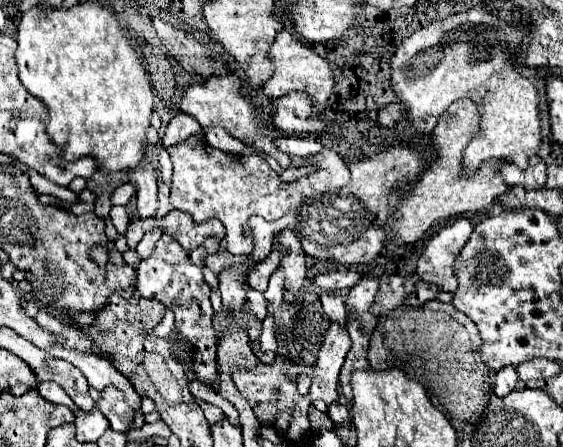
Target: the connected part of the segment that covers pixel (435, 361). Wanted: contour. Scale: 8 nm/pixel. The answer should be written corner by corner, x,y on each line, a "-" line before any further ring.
431,300
425,306
395,308
387,316
379,316
369,344
369,362
373,370
399,368
423,384
435,408
457,422
455,430
461,430
465,416
479,416
491,398
489,372
483,366
479,342
477,326
463,312

